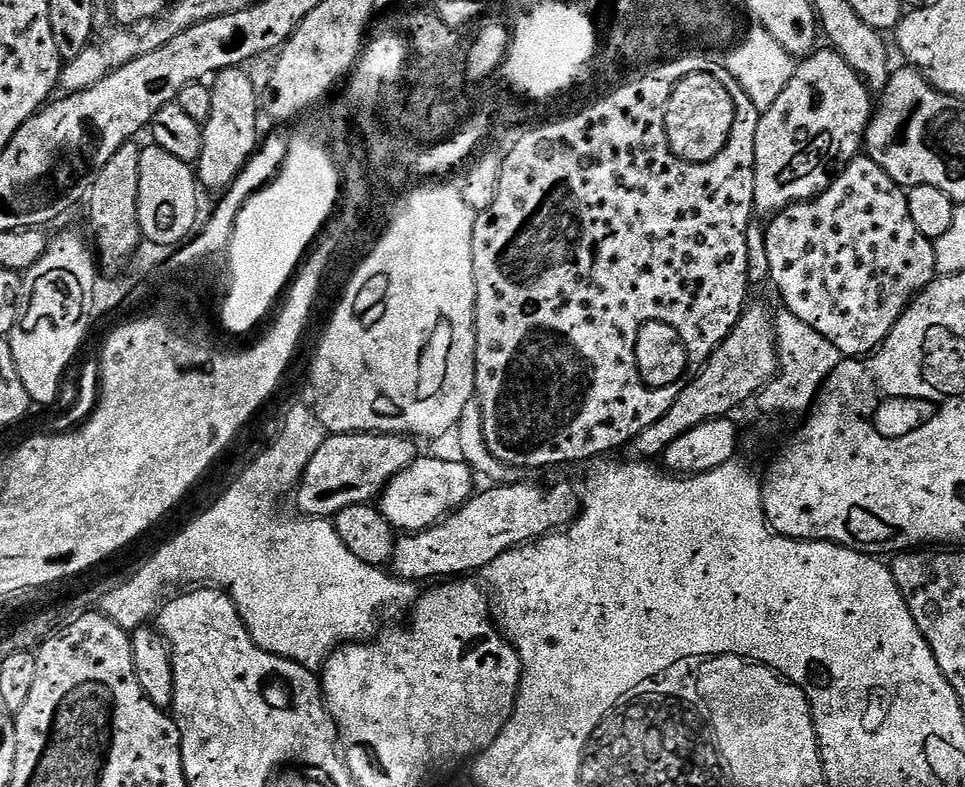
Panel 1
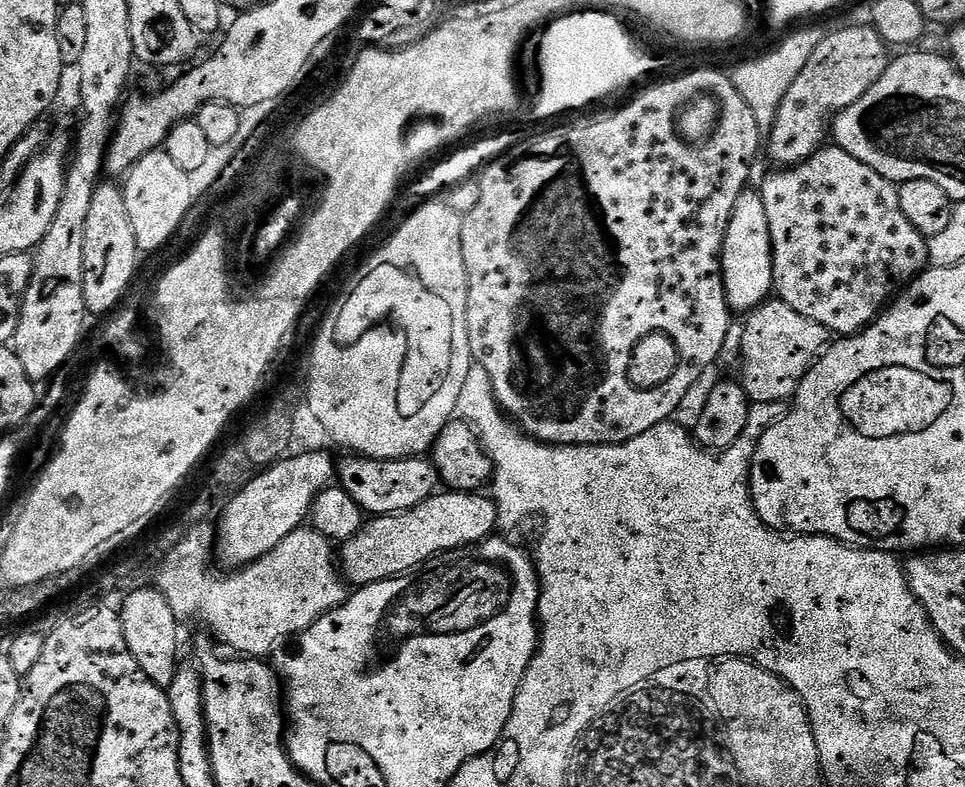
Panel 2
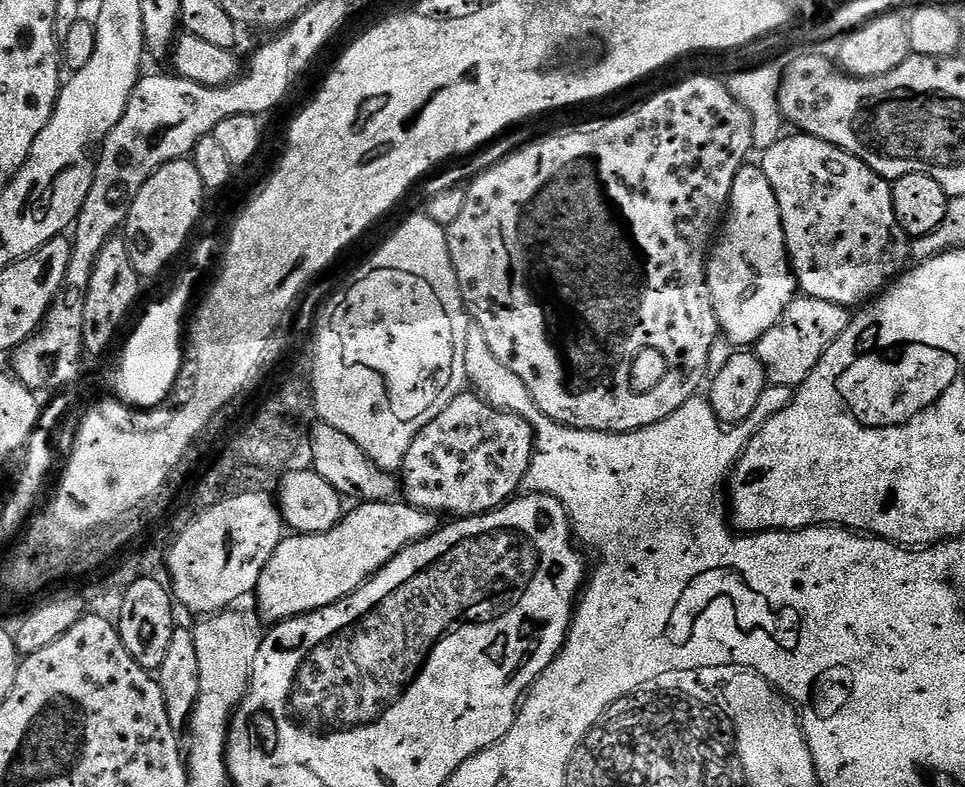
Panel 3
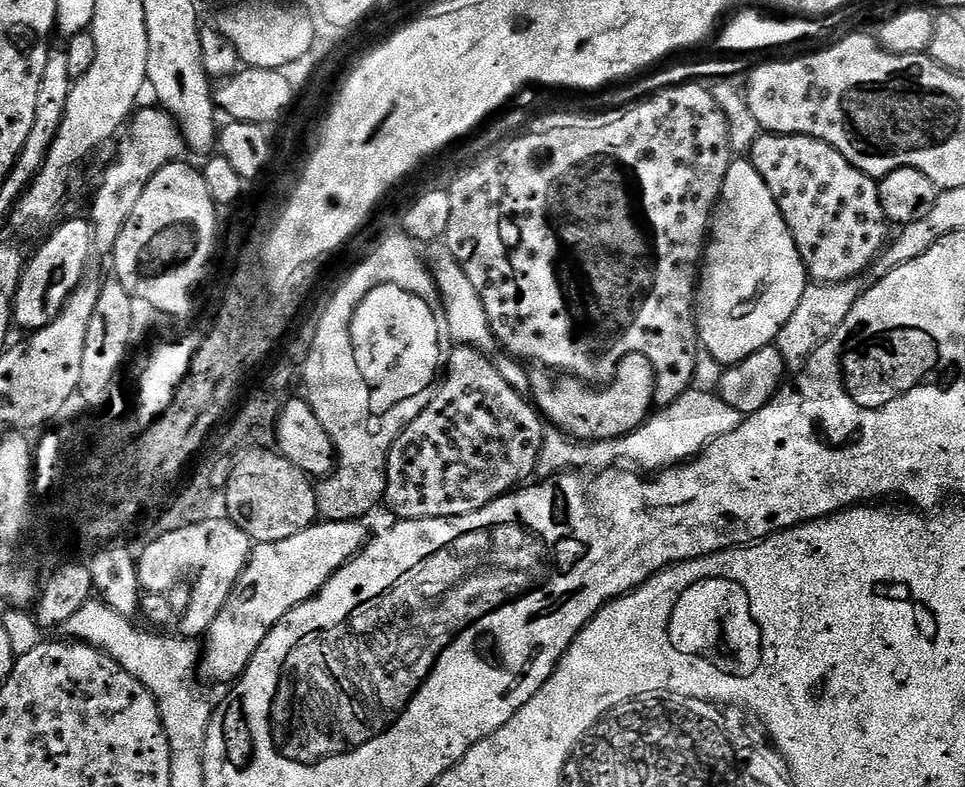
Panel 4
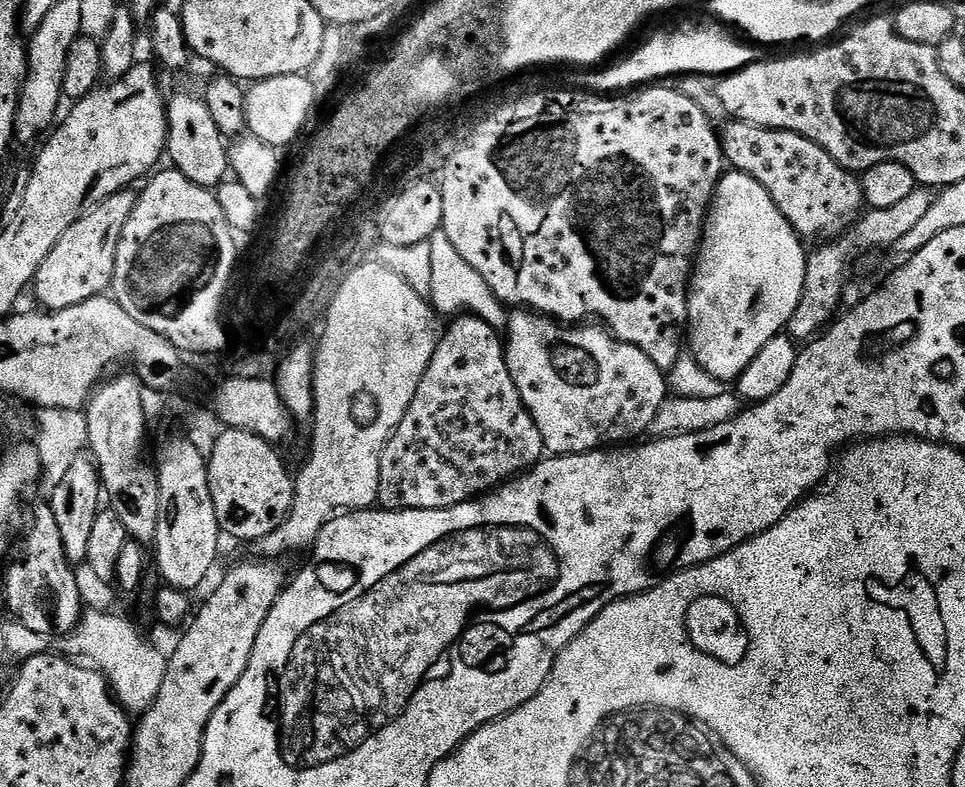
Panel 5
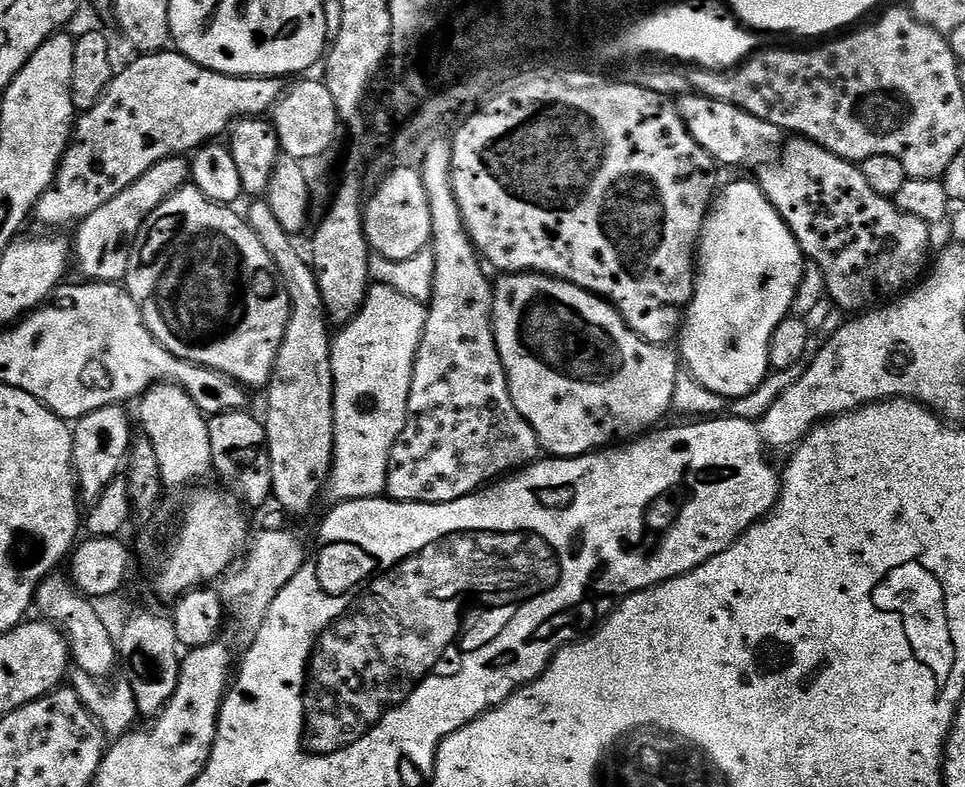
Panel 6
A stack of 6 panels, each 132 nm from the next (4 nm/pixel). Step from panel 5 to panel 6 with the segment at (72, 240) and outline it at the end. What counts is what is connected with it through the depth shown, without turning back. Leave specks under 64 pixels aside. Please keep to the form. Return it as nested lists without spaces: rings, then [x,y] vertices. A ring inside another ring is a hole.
[[[183,155],[171,156],[146,170],[138,182],[130,182],[122,194],[114,194],[106,206],[98,206],[94,214],[79,221],[74,240],[74,268],[81,272],[83,279],[98,284],[114,284],[123,281],[128,273],[128,252],[125,245],[129,243],[144,224],[145,218],[152,213],[166,198],[170,198],[179,188],[185,187],[190,180],[190,164]]]

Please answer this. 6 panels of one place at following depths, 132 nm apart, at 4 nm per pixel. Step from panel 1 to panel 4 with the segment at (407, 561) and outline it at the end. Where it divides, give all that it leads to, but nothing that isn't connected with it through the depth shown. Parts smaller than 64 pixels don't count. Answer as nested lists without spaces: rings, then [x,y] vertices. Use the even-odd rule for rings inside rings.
[[[329,520],[317,522],[290,538],[282,538],[282,542],[266,542],[256,544],[252,549],[248,565],[242,570],[234,590],[230,590],[230,598],[226,598],[226,606],[218,610],[218,618],[208,627],[203,637],[204,656],[199,661],[198,668],[208,680],[217,680],[220,684],[231,685],[239,680],[246,670],[246,666],[254,658],[258,646],[270,634],[274,625],[302,602],[306,602],[311,596],[316,596],[322,586],[326,586],[328,579],[340,569],[343,564],[350,562],[363,550],[370,539],[370,531],[360,520]]]

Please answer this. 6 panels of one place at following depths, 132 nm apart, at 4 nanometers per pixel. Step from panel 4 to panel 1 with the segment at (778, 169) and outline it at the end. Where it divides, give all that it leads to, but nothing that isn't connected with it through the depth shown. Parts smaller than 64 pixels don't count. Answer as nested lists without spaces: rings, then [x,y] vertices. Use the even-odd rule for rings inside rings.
[[[866,154],[854,157],[842,171],[833,176],[832,181],[818,195],[810,200],[797,200],[795,204],[789,204],[769,220],[772,221],[764,232],[764,256],[768,259],[768,272],[772,275],[772,284],[784,299],[783,307],[792,312],[794,318],[802,318],[806,326],[818,330],[822,338],[834,342],[834,346],[844,358],[863,358],[872,355],[890,334],[890,330],[894,330],[898,318],[907,310],[908,305],[938,275],[934,262],[934,243],[926,238],[926,234],[919,232],[918,226],[914,226],[914,218],[910,218],[907,191],[901,188],[898,182],[894,182],[894,178],[890,178],[890,174],[886,174],[886,170],[878,166],[878,162],[874,162]]]

